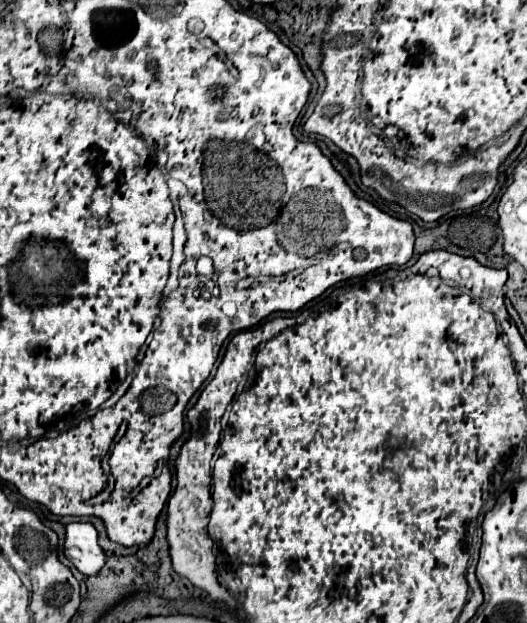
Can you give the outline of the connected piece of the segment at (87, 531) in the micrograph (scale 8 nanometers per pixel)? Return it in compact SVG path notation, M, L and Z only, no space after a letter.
M72 522L66 526L66 558L86 576L94 576L106 564L106 554L98 544L98 532L90 522Z

